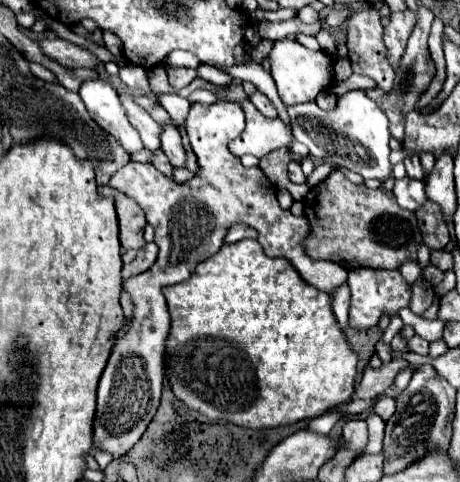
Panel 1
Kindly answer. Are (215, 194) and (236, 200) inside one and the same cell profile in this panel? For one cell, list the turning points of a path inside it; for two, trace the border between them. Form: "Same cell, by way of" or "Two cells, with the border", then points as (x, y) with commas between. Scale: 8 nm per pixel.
Same cell, by way of (225, 198)

